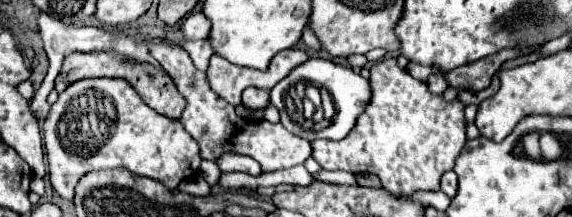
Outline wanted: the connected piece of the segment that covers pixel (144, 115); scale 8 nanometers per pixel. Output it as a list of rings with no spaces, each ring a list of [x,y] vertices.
[[[91,78],[91,80],[79,80],[71,84],[65,92],[59,94],[59,100],[51,106],[49,116],[43,124],[45,134],[45,148],[49,158],[49,174],[51,184],[55,192],[71,200],[75,194],[75,182],[91,170],[103,170],[103,168],[127,168],[133,174],[147,176],[153,180],[163,182],[167,188],[177,188],[181,180],[187,180],[199,172],[201,156],[199,146],[187,134],[179,120],[171,122],[169,118],[163,118],[155,110],[151,110],[133,90],[133,86],[125,80],[111,80],[111,78]]]

